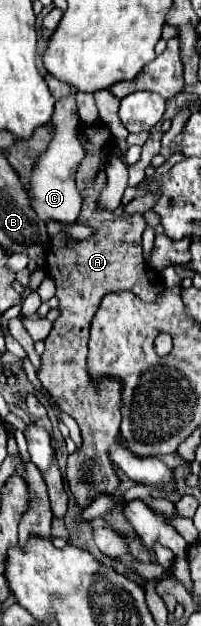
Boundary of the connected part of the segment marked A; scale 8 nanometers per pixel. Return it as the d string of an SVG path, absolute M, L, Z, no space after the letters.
M95 124L89 128L81 128L81 142L87 148L87 156L79 166L81 182L77 184L83 196L83 210L79 216L79 224L93 226L97 232L83 242L77 242L69 236L63 236L63 230L69 224L47 224L51 234L51 246L59 250L49 250L51 266L49 274L57 282L57 298L59 298L59 318L45 340L45 352L41 356L41 368L37 376L47 392L53 396L57 406L75 418L83 436L83 448L69 454L67 458L67 482L77 498L79 506L85 508L93 498L101 494L111 494L119 486L117 474L113 470L113 462L107 456L109 446L115 442L121 424L121 388L119 378L101 378L93 380L87 368L87 342L89 342L89 326L101 304L101 298L113 290L131 290L141 300L157 300L159 290L163 288L163 280L155 274L141 256L141 234L145 230L145 220L141 214L135 216L115 216L113 212L97 208L97 196L105 188L105 164L109 160L109 152L113 150L111 132L103 124Z

